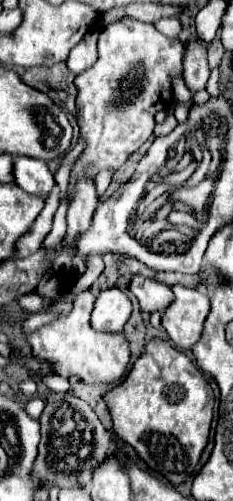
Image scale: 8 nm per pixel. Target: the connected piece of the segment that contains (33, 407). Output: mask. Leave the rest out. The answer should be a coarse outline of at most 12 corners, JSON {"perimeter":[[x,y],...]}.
{"perimeter":[[35,397],[27,401],[25,411],[38,421],[45,402]]}

